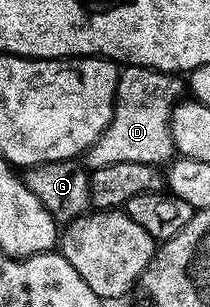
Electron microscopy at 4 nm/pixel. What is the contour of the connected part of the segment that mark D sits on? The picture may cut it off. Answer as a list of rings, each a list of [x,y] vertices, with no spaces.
[[[144,65],[120,68],[119,91],[111,122],[87,150],[86,164],[94,167],[132,161],[159,167],[168,162],[173,155],[171,109],[181,97],[179,79],[174,73],[163,73],[159,69],[150,69]]]

